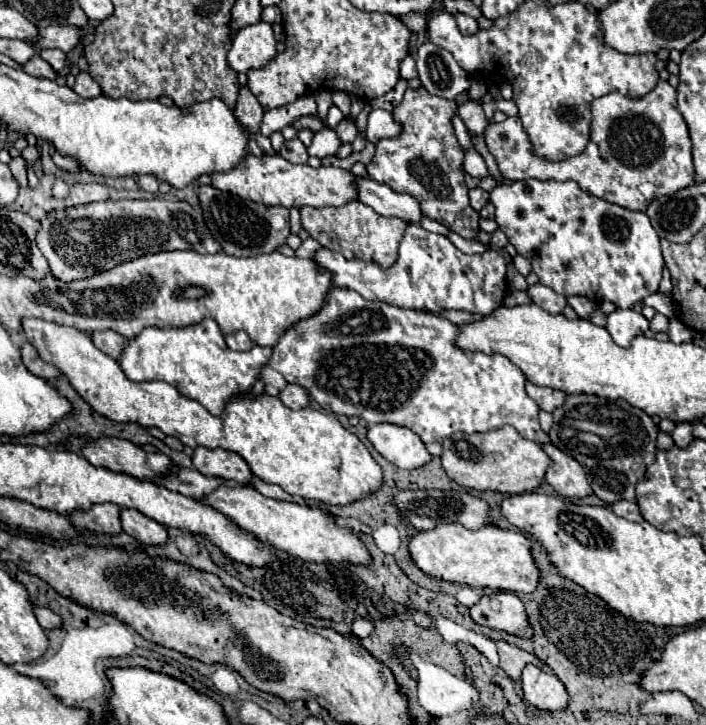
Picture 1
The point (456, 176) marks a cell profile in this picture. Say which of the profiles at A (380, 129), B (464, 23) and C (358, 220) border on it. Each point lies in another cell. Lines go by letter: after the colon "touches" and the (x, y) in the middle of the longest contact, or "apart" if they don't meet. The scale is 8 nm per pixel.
A: touches (401, 131)
B: apart
C: apart

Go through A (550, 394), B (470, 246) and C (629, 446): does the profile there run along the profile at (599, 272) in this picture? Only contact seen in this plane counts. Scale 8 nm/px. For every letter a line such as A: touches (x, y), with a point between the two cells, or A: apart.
A: apart
B: apart
C: apart

